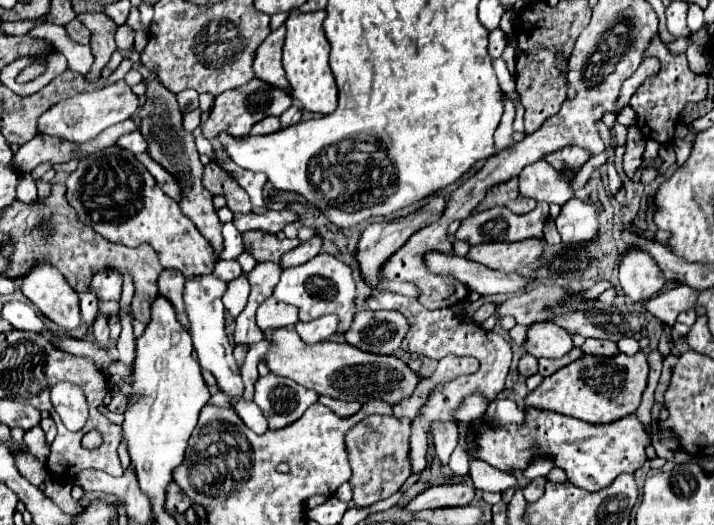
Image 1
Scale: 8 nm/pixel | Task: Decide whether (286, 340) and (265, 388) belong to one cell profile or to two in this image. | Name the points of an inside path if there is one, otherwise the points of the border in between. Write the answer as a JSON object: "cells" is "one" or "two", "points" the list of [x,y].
{"cells":"two","points":[[270,372],[280,377],[292,379],[298,385],[315,391],[319,396]]}

